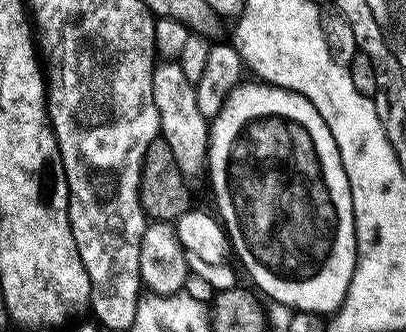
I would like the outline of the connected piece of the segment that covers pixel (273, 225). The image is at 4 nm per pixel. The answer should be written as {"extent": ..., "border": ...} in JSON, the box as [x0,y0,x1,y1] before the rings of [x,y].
{"extent":[207,83,357,315],"border":[[[242,83],[230,90],[211,121],[207,178],[213,183],[213,195],[221,211],[219,220],[229,234],[232,252],[241,260],[240,268],[249,272],[252,284],[270,302],[290,305],[293,311],[332,315],[341,308],[357,262],[347,171],[343,171],[339,147],[335,147],[327,123],[323,123],[323,115],[302,93],[268,83],[256,84]]]}

